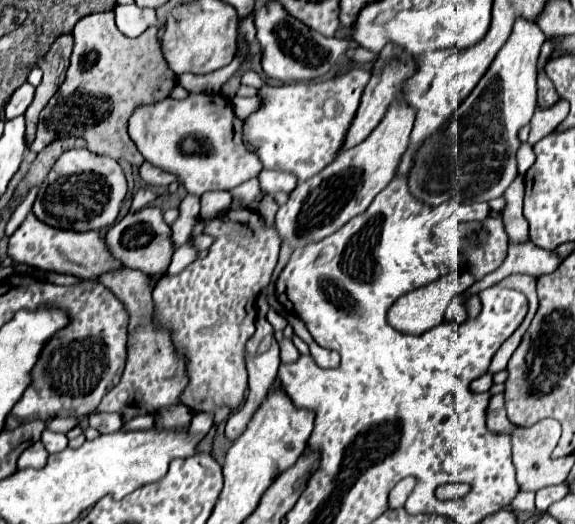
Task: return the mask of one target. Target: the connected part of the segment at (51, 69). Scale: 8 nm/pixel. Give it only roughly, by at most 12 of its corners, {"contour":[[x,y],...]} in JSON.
{"contour":[[61,35],[39,57],[43,81],[25,111],[27,147],[37,117],[65,81],[73,35]]}

